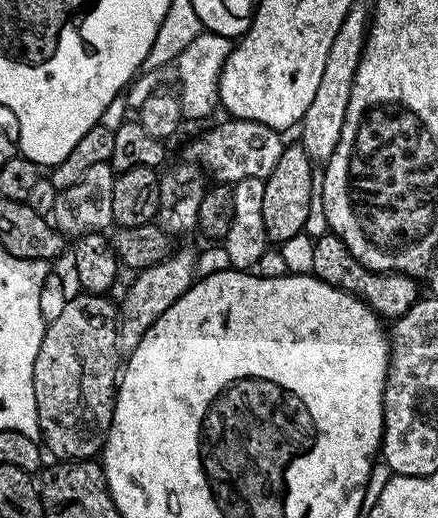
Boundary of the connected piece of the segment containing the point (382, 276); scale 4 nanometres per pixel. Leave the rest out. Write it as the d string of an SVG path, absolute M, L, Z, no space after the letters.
M331 232L324 233L314 240L313 248L310 251L312 257L311 273L321 278L326 284L336 286L340 290L346 290L349 294L355 294L361 298L371 310L388 320L395 320L409 310L421 297L422 291L416 287L417 279L407 274L393 274L371 270L363 266L355 256L342 243L340 237Z

